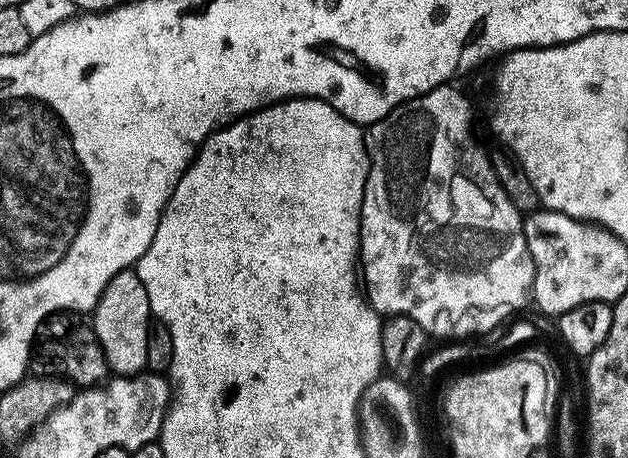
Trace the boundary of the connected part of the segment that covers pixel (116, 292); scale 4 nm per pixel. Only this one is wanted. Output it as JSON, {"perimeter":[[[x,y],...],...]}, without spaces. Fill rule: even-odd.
{"perimeter":[[[132,268],[119,270],[99,295],[97,306],[91,311],[91,324],[99,339],[109,373],[119,377],[136,377],[147,369],[147,339],[151,314],[147,290],[139,283],[139,275]]]}

